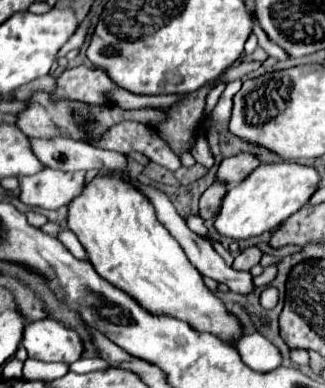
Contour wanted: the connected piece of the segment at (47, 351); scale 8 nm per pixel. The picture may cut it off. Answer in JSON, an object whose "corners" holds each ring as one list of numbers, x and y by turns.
{"corners":[[52,317,30,321,24,329,22,345,30,359,48,363,74,363,82,355,80,335]]}

